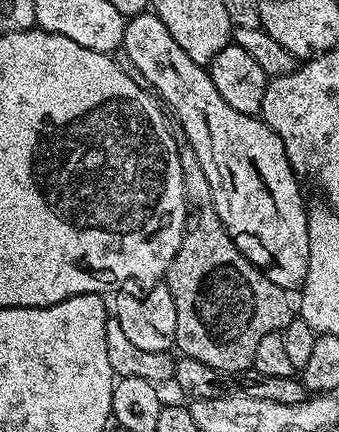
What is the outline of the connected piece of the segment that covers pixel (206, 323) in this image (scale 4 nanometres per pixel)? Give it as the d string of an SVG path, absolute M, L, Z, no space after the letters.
M173 113L167 114L167 127L173 136L173 144L177 144L177 156L181 160L183 183L187 193L187 223L181 240L181 248L177 256L173 256L171 267L165 275L165 287L173 296L177 310L177 328L174 345L178 353L185 358L201 360L209 368L217 372L223 370L227 374L235 374L238 370L252 369L253 352L257 352L257 344L269 332L282 331L291 323L293 302L288 291L278 287L267 275L250 262L237 248L235 241L229 236L225 224L215 211L213 192L209 188L209 180L205 180L205 172L201 168L201 160L197 160L197 152L193 152L193 144L189 144L189 135L181 128L181 120Z

